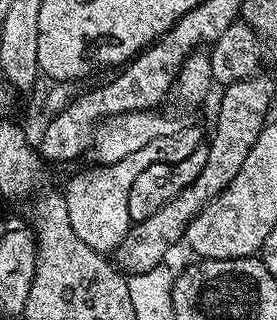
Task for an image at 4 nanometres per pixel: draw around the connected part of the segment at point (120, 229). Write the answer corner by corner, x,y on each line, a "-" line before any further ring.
182,125
175,136
159,136
159,140
151,140
139,152
131,152
131,156
123,156
115,164
106,166
98,165
98,170
89,170
78,178
70,180
63,186
63,193
67,200
67,216
71,216
71,228
75,228
75,236
87,244
87,248
98,250
100,254
108,255
116,250
117,245
127,236
130,228
129,213
127,212
127,196
131,193
131,184
143,168
151,168
151,164
164,162
177,162
181,158
191,156
195,148
203,145
203,134
197,126

